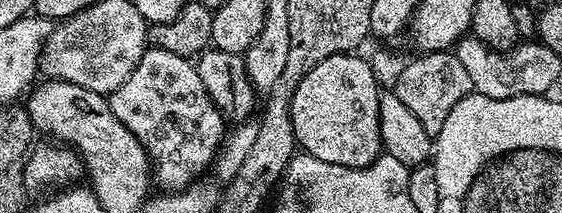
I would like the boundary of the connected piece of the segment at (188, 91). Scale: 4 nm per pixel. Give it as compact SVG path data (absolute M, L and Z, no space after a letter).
M148 48L137 66L125 82L114 92L107 95L110 108L130 132L142 144L152 164L154 178L157 183L164 185L165 191L185 190L211 167L213 159L225 138L226 119L202 88L202 76L198 76L193 59L174 56L174 52L166 52Z

